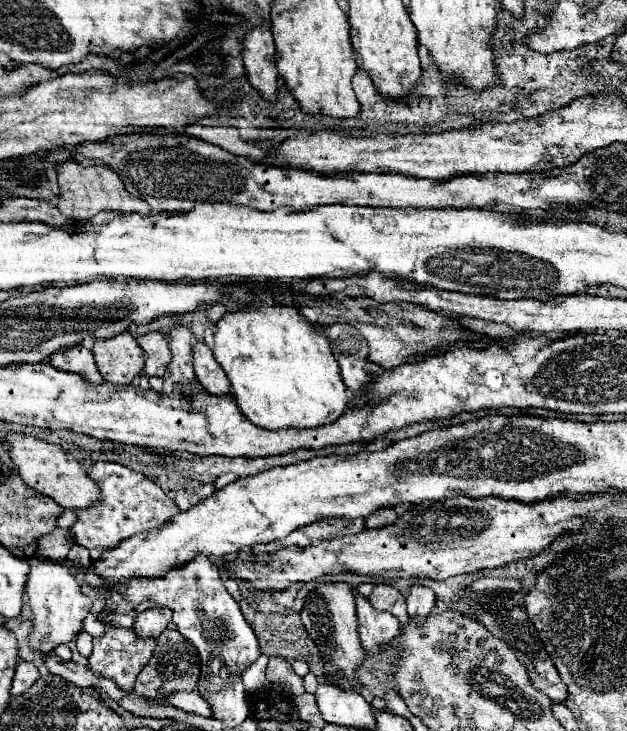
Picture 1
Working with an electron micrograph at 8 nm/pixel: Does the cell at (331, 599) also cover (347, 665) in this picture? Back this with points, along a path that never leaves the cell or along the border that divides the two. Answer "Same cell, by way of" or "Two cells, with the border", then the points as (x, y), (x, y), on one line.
Same cell, by way of (350, 664)

